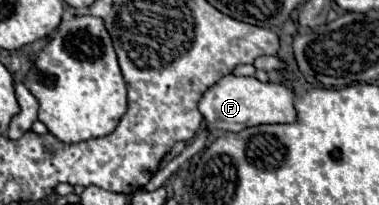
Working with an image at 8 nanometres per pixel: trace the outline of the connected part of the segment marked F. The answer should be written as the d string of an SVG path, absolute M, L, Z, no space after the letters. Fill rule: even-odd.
M227 75L219 83L215 83L211 89L205 91L205 95L199 101L199 111L203 113L207 127L223 129L223 131L241 131L245 127L263 125L263 123L291 123L295 121L295 99L297 93L293 87L285 83L261 83L255 77L233 77Z

